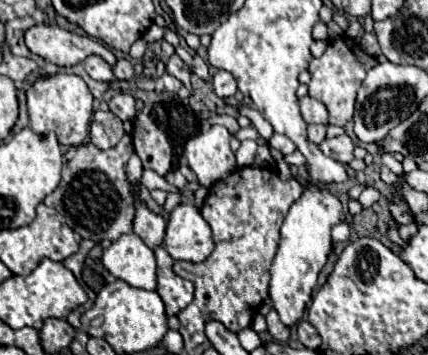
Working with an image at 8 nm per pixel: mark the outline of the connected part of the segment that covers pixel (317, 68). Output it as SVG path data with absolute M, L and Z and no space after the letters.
M337 38L327 44L327 50L321 58L313 58L309 64L311 70L311 82L309 82L309 96L325 104L325 108L331 114L331 124L345 126L353 118L353 104L359 90L359 84L363 82L363 76L369 68L369 64L375 64L375 58L367 56L361 46L353 38Z

